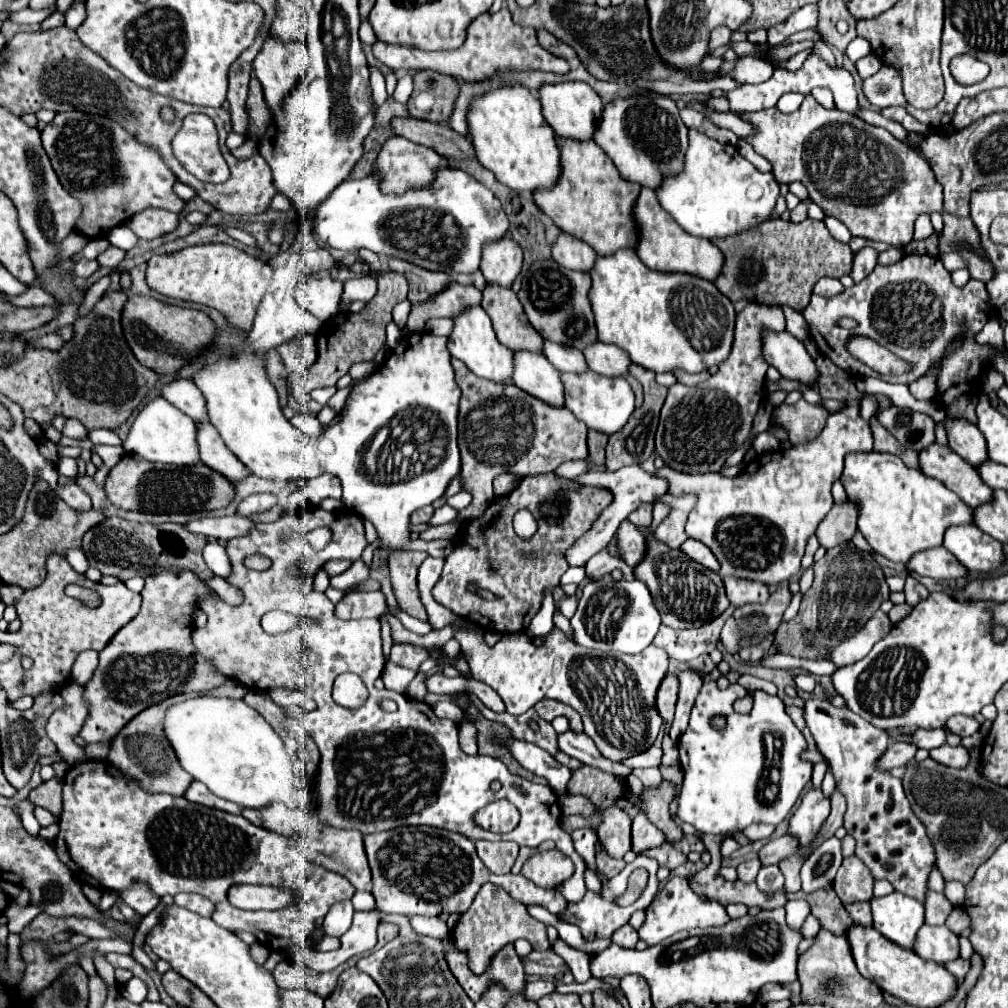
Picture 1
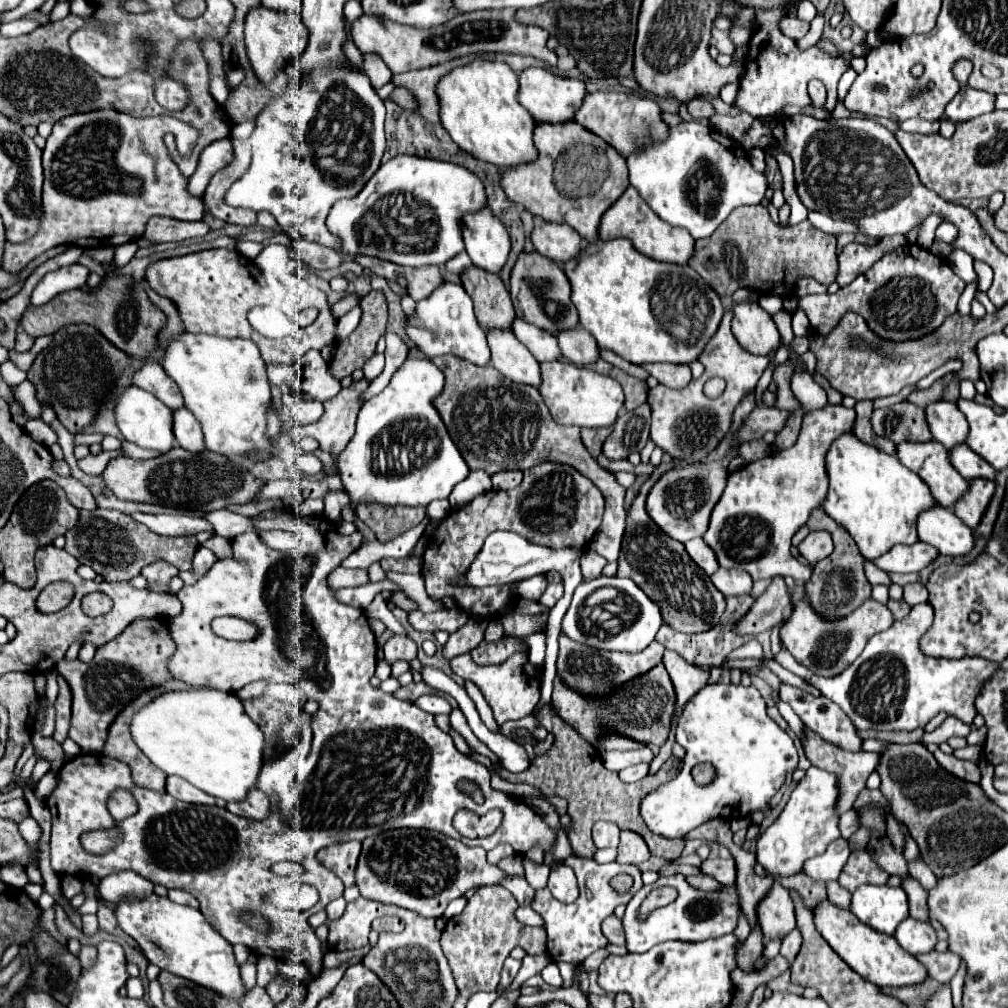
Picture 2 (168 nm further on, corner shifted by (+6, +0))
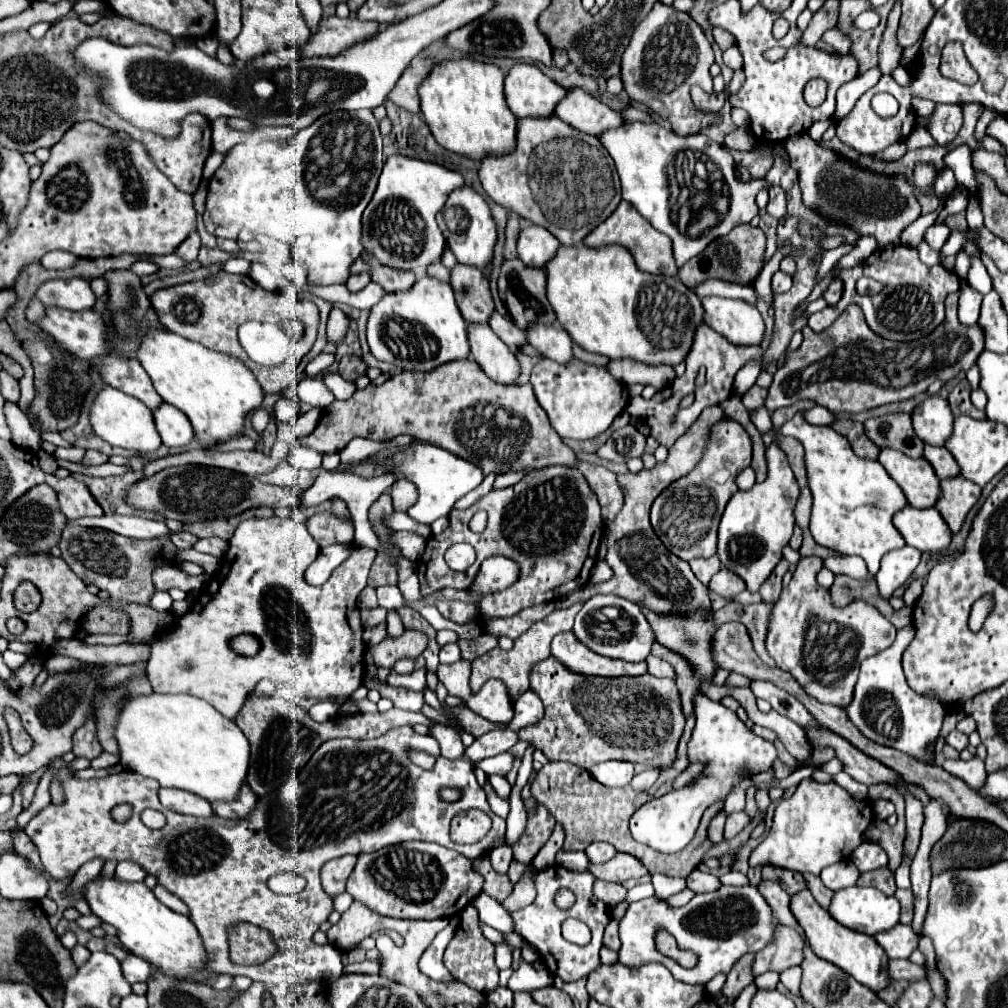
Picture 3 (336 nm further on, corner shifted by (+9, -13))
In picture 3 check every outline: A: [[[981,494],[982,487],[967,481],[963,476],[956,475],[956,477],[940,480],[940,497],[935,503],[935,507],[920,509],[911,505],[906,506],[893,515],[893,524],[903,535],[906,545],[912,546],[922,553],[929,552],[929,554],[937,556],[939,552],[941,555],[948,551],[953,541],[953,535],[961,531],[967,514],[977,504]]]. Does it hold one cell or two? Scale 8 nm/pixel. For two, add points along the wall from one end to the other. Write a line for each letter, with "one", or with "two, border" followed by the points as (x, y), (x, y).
A: two, border (934, 507), (944, 521), (953, 534)

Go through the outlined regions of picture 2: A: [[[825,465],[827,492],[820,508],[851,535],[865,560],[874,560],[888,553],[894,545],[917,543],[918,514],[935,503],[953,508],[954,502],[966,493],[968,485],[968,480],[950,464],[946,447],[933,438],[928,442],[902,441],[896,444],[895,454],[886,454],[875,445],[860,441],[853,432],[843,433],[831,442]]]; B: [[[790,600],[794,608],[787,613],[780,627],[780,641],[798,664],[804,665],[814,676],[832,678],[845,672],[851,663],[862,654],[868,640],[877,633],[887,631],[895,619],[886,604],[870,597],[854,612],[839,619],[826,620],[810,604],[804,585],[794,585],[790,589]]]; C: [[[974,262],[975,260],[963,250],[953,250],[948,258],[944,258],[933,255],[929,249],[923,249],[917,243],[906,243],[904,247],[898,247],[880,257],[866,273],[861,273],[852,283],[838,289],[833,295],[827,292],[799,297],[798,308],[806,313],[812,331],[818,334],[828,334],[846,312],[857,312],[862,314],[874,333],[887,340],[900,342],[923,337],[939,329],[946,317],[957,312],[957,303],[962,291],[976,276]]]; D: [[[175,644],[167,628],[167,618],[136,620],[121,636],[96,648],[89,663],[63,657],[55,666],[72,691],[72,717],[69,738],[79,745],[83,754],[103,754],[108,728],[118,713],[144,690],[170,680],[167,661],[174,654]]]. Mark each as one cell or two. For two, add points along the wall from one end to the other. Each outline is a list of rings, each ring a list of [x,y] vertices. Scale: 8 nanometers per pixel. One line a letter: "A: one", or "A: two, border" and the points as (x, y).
A: two, border (895, 454), (897, 459), (923, 482), (936, 502)
B: one
C: two, border (947, 258), (946, 260), (952, 269), (966, 283)
D: one

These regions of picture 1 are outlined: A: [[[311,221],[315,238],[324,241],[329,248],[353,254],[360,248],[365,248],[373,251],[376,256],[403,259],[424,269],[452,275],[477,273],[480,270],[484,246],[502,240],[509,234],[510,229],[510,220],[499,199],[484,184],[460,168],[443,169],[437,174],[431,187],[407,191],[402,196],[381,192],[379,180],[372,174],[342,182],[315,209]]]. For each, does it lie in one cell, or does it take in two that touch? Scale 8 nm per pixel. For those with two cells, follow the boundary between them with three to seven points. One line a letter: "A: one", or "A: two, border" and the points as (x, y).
A: one

